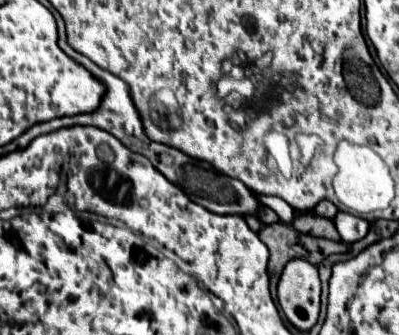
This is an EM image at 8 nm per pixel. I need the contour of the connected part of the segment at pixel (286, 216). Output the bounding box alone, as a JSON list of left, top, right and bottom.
[256,194,294,223]

